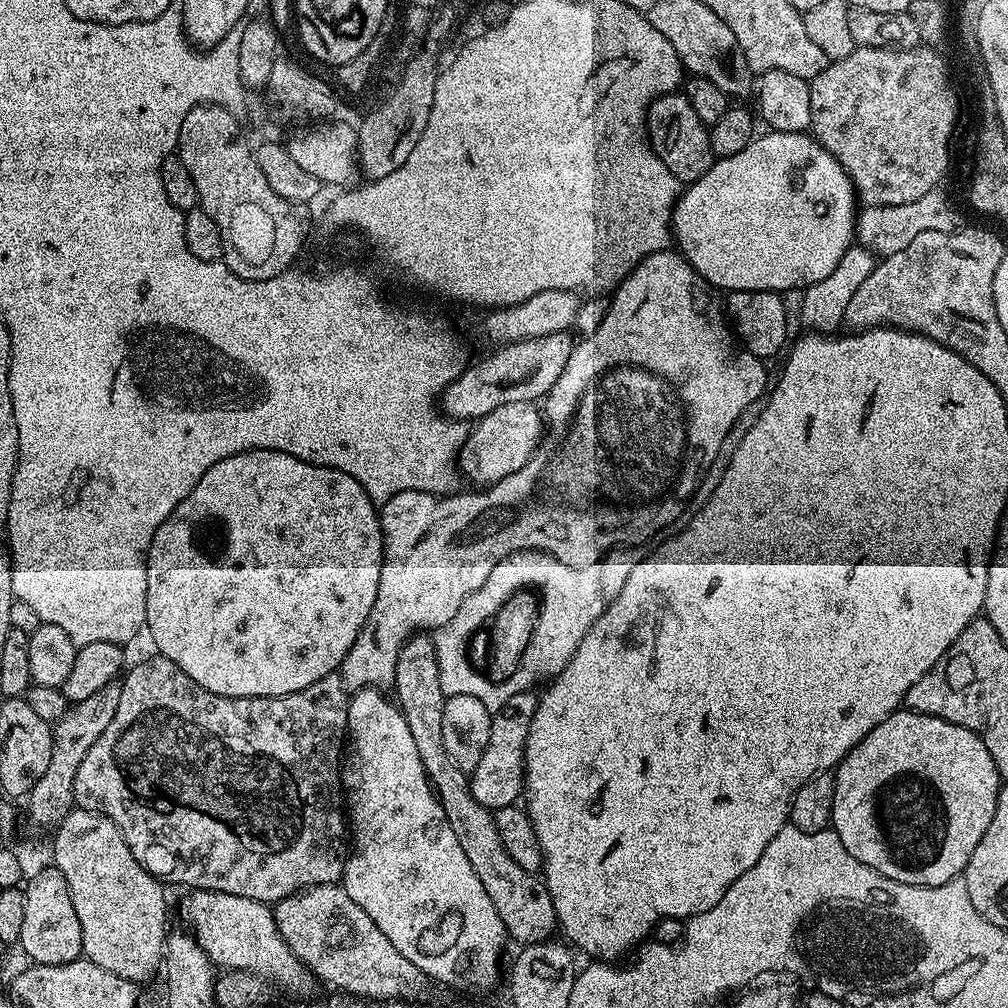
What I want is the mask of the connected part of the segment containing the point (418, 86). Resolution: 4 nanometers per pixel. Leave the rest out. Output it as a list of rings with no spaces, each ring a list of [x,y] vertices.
[[[444,15],[439,19],[431,32],[431,42],[427,44],[428,53],[423,54],[408,68],[408,78],[404,81],[403,87],[395,99],[383,108],[383,111],[376,112],[371,119],[364,124],[361,141],[364,143],[364,163],[367,165],[367,172],[371,173],[371,181],[386,178],[386,174],[394,174],[406,158],[418,146],[418,138],[422,138],[422,130],[426,130],[430,118],[430,106],[434,106],[434,86],[438,75],[438,64],[436,68],[436,51],[444,39],[449,39],[450,18]]]

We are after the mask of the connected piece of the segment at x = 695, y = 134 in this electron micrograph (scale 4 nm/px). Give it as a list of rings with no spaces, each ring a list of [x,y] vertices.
[[[679,91],[668,93],[667,96],[658,96],[653,100],[646,113],[646,131],[648,142],[666,162],[666,168],[674,178],[678,178],[681,185],[687,186],[694,183],[706,170],[710,170],[714,163],[712,143],[708,137],[709,125],[703,124],[694,114],[690,102]]]

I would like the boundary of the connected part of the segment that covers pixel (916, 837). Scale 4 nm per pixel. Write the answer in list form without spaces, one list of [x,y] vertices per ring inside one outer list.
[[[897,710],[888,715],[858,746],[854,746],[845,754],[844,759],[834,769],[836,777],[836,789],[834,790],[834,810],[832,811],[831,831],[842,838],[842,846],[858,858],[870,870],[882,874],[899,884],[913,884],[919,888],[933,888],[942,886],[942,882],[950,882],[957,879],[963,873],[964,867],[970,862],[970,854],[974,854],[974,846],[982,842],[982,834],[986,834],[986,826],[994,818],[994,806],[998,802],[1001,779],[998,770],[994,766],[994,758],[990,758],[990,750],[982,743],[975,732],[966,730],[962,726],[954,726],[942,718],[923,716],[920,712],[911,710]]]

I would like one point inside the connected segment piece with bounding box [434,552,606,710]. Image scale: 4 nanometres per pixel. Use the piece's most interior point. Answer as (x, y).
(573, 599)

